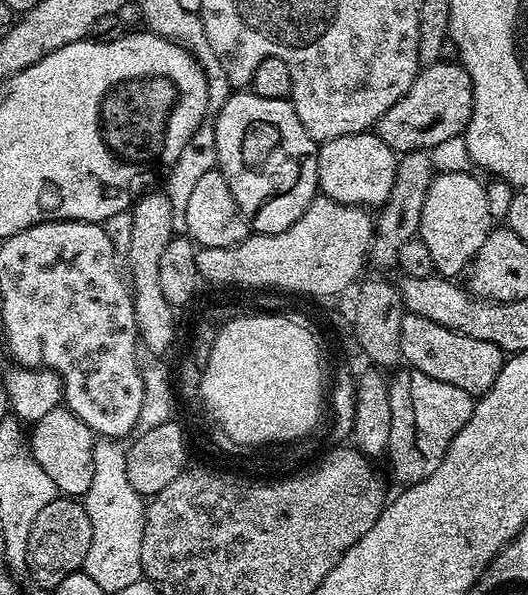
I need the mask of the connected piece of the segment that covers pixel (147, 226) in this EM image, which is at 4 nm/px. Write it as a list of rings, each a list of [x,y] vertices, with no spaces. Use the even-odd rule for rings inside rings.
[[[154,189],[141,196],[130,211],[132,217],[132,238],[124,253],[124,263],[130,266],[128,286],[134,296],[134,316],[143,348],[162,353],[165,347],[174,343],[176,334],[176,309],[164,297],[160,286],[160,257],[164,254],[168,241],[176,238],[172,227],[172,207],[168,197],[161,190]]]

